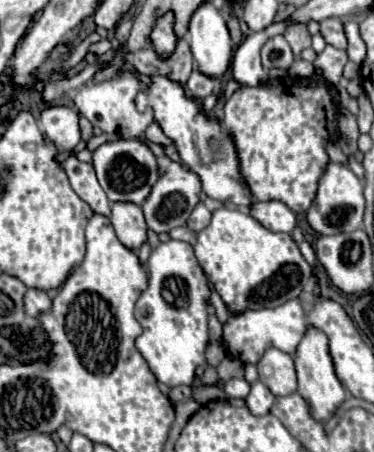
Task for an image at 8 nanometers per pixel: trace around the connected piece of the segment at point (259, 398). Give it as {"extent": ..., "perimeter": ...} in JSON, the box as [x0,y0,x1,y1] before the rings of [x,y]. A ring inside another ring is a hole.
{"extent":[246,381,276,415],"perimeter":[[[254,381],[248,397],[246,397],[246,405],[254,415],[266,415],[272,407],[276,397],[272,397],[272,393],[268,393],[268,387],[262,381]]]}

